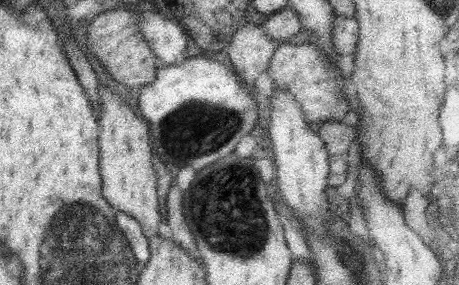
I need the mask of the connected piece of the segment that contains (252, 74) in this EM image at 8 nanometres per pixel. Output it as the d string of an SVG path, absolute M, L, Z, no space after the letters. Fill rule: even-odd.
M241 22L226 46L225 63L235 72L237 79L247 88L253 89L254 81L267 69L269 58L278 46L268 38L260 25Z

